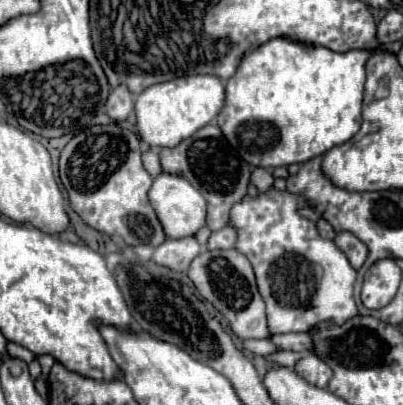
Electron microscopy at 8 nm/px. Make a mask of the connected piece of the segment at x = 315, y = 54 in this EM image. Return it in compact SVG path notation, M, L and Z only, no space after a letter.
M277 36L247 54L235 76L225 86L225 104L217 116L217 124L227 142L249 162L251 166L277 168L289 164L301 164L315 156L325 154L333 146L351 140L361 126L361 104L365 86L365 62L371 50L333 52L325 46L297 42L285 36Z

